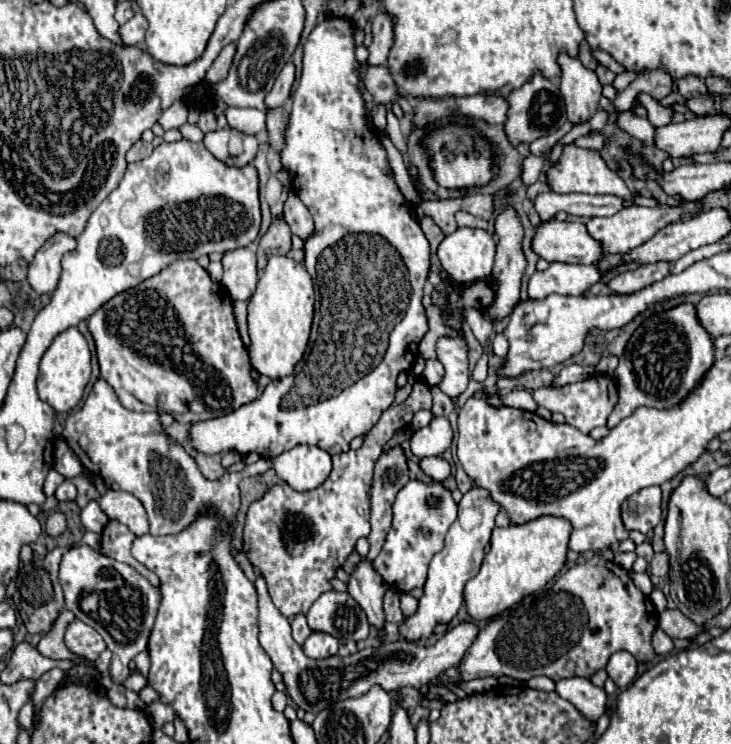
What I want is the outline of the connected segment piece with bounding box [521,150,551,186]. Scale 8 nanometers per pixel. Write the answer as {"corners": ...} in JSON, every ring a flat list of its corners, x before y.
{"corners":[[547,150,547,152,541,154,541,156,529,154,529,156,525,158,525,162,523,162,523,176,521,176,523,186,531,186,533,182,539,180,539,174,541,174,541,170,543,170,545,160,547,160,549,154,551,154,551,150]]}

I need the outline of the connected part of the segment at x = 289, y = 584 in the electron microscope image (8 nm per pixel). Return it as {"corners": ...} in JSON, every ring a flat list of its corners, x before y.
{"corners":[[423,380,415,382,415,392,407,402,383,412,381,420,367,432,365,444,359,450,333,456,333,470,321,486,297,492,285,482,275,484,261,500,251,504,245,520,243,552,267,578,273,604,287,620,293,620,297,614,307,614,311,604,323,592,333,590,331,580,355,550,355,542,369,536,373,466,393,434,407,426,403,418,423,408,417,398,421,384]]}

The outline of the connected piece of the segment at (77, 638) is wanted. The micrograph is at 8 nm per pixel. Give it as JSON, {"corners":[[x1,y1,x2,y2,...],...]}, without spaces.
{"corners":[[71,622,65,632,65,644,71,652,83,654,83,656,99,656,107,644,99,636,99,632,83,622]]}

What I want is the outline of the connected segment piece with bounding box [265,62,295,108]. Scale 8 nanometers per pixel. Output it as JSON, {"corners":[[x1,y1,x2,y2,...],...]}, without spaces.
{"corners":[[287,62,283,66,283,70,279,72,277,80,275,80,275,86,273,90,269,92,269,96,265,98,267,102,267,108,277,108,277,106,283,106,291,94,291,88,293,88,293,82,295,82,295,66,293,62]]}

